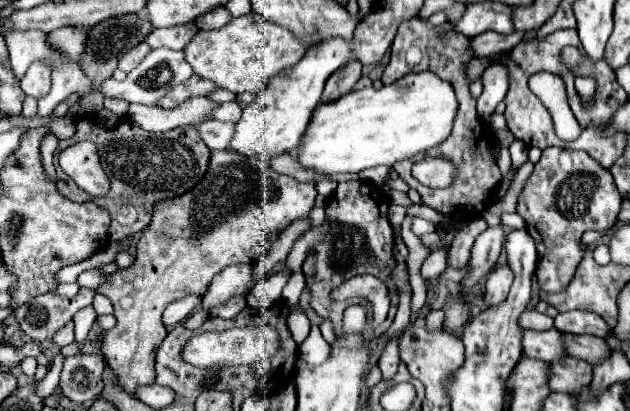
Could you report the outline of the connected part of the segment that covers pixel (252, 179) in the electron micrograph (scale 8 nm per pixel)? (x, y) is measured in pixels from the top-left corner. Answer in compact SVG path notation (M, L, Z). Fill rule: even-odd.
M214 150L204 180L192 192L158 202L154 206L152 222L140 236L140 250L136 254L134 266L128 270L118 270L104 286L98 288L100 294L110 298L114 316L118 320L118 324L102 338L102 354L124 390L134 394L136 386L154 384L154 354L166 336L166 328L160 322L164 308L188 294L202 296L212 278L230 264L256 264L260 258L266 258L272 246L270 234L278 234L294 220L308 216L316 194L318 192L312 182L298 182L292 176L272 172L256 162L256 158L248 158L230 150ZM266 178L270 178L276 188L266 188Z

